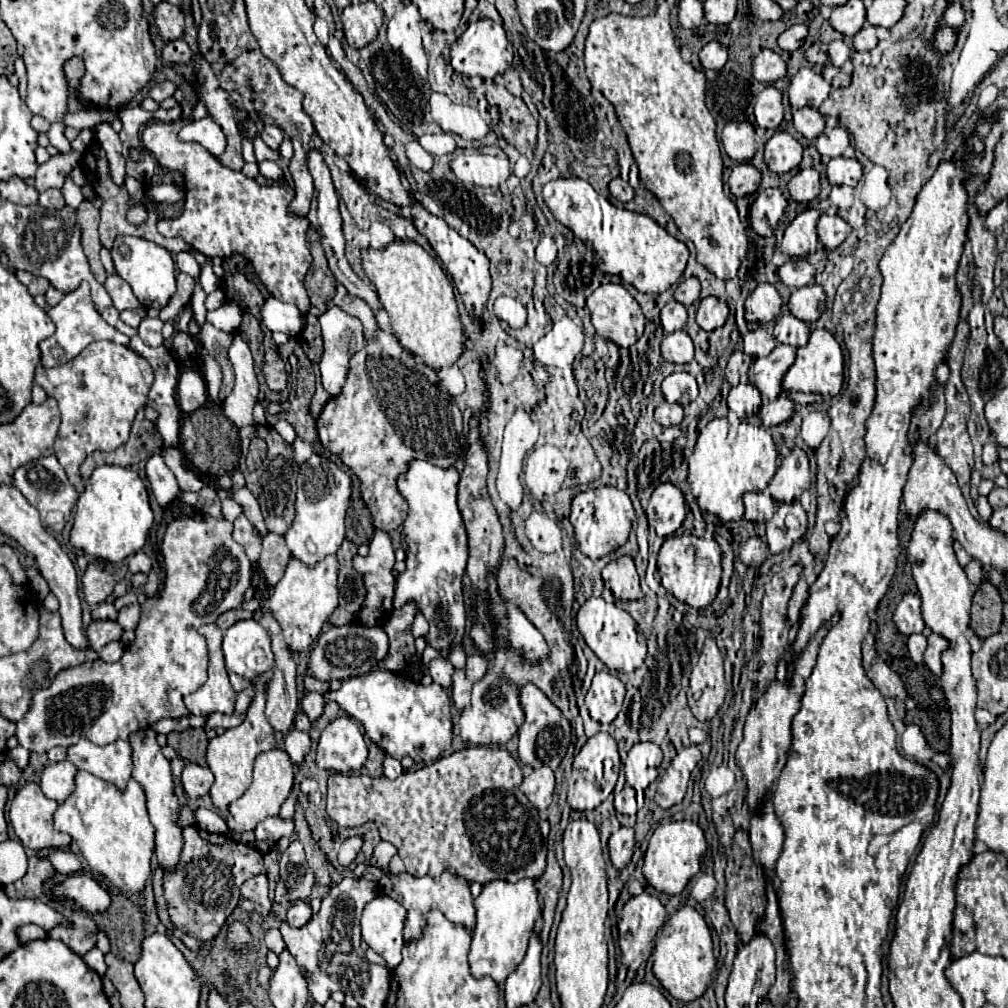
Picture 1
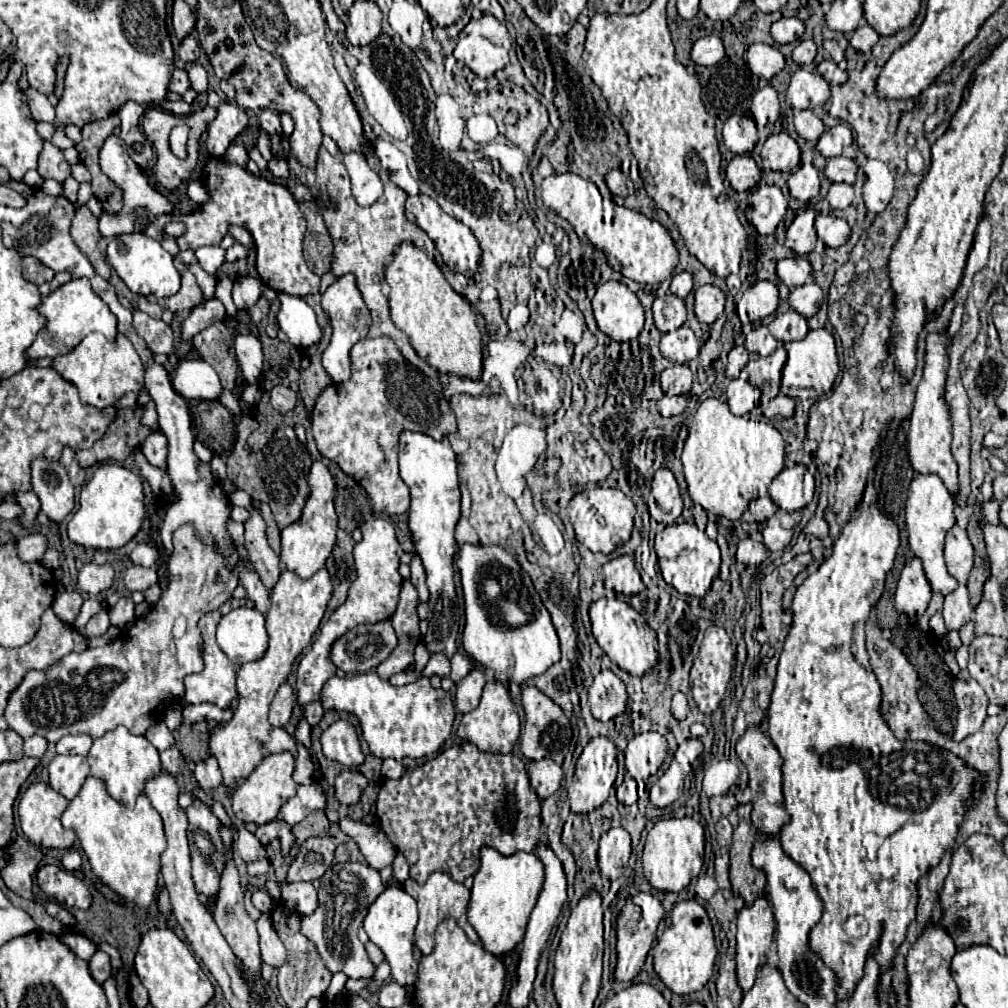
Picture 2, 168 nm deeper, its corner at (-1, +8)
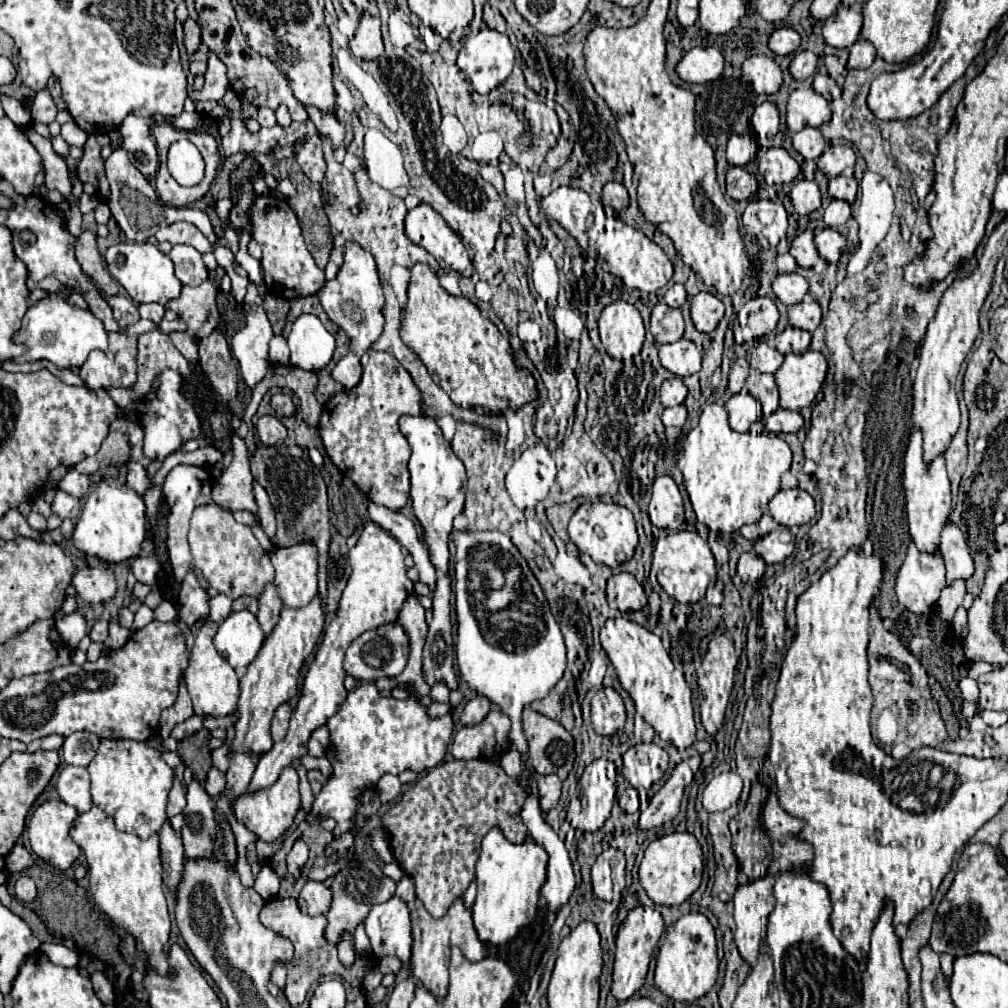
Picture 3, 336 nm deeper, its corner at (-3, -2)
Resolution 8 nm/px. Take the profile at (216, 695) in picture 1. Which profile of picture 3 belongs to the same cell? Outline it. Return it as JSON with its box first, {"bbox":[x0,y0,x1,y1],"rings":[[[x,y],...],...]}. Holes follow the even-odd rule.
{"bbox":[184,620,240,716],"rings":[[[206,620],[202,624],[202,628],[198,630],[196,640],[194,640],[188,672],[184,676],[188,694],[194,704],[194,714],[200,714],[200,716],[230,716],[236,712],[238,696],[240,696],[238,676],[236,676],[234,668],[216,652],[214,644],[212,644],[216,630],[218,630],[218,624],[212,620]]]}

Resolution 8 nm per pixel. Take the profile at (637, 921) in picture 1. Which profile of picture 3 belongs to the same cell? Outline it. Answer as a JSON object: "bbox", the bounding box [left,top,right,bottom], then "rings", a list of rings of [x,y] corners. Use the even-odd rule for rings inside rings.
{"bbox":[612,906,664,1002],"rings":[[[636,906],[628,912],[626,920],[620,924],[616,934],[616,956],[614,956],[614,974],[612,974],[612,994],[618,1002],[628,1000],[646,980],[648,964],[654,958],[656,944],[664,932],[664,920],[656,908]]]}

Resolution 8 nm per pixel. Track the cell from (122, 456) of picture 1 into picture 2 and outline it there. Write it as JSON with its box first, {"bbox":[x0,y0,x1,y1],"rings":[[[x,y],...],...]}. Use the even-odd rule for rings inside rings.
{"bbox":[76,406,152,468],"rings":[[[142,406],[120,408],[108,432],[90,450],[76,452],[80,466],[88,468],[104,460],[124,462],[134,452],[134,448],[144,442],[144,438],[152,430],[148,426],[140,426],[140,416],[142,416]]]}

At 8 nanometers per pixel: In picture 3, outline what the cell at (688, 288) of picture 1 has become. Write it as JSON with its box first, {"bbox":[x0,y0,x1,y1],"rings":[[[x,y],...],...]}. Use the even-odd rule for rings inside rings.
{"bbox":[664,284,686,308],"rings":[[[672,284],[668,288],[668,292],[664,294],[664,300],[666,300],[668,306],[680,308],[686,302],[686,288],[684,288],[684,284]]]}

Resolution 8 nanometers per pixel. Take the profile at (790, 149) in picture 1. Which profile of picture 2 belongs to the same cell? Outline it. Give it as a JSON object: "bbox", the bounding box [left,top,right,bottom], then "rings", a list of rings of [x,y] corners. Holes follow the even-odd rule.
{"bbox":[762,134,800,170],"rings":[[[772,134],[764,148],[762,148],[762,164],[764,168],[768,166],[768,170],[794,170],[800,162],[800,148],[798,144],[786,134]]]}

